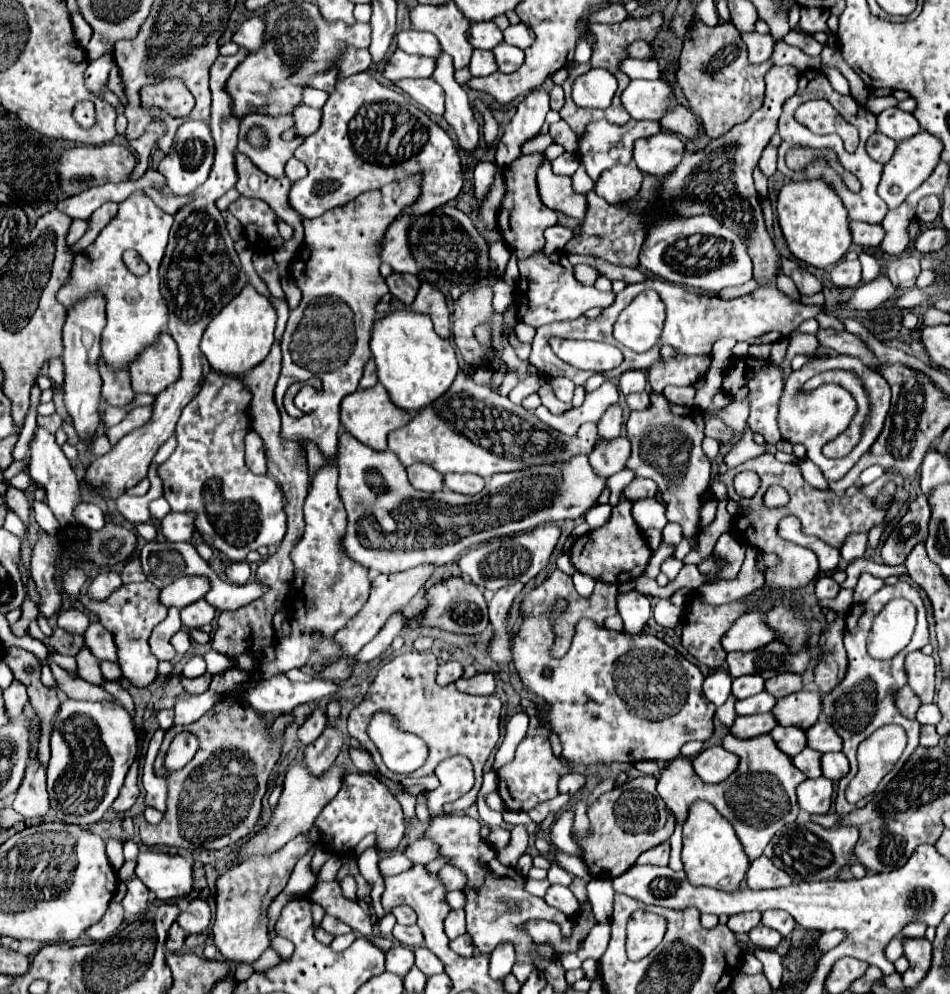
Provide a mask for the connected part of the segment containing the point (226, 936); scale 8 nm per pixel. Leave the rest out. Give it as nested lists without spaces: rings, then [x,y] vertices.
[[[297,836],[277,852],[269,856],[251,856],[249,860],[219,876],[215,898],[217,916],[213,924],[213,934],[215,946],[219,952],[223,952],[223,958],[237,964],[253,962],[269,948],[269,904],[283,892],[295,862],[301,858],[301,854],[307,852],[307,848],[307,840]]]

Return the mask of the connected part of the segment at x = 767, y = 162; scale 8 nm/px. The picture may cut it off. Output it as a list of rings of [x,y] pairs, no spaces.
[[[775,134],[775,138],[771,138],[771,142],[767,144],[767,148],[763,150],[763,156],[759,160],[759,170],[769,178],[775,174],[777,170],[777,148],[781,144],[781,138],[779,134]]]

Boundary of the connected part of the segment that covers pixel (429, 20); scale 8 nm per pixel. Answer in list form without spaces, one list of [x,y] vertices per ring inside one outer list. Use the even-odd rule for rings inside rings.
[[[447,2],[443,6],[417,4],[409,16],[413,30],[433,32],[439,38],[443,52],[453,58],[455,70],[469,66],[473,52],[473,46],[467,40],[469,22],[463,18],[463,14],[459,14],[459,8],[453,2]]]

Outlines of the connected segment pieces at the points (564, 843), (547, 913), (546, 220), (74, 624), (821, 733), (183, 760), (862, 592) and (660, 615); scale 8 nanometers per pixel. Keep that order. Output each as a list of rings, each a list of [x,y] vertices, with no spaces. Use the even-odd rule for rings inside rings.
[[[565,810],[553,822],[549,838],[551,838],[553,846],[561,848],[563,852],[567,852],[571,856],[581,856],[581,850],[579,850],[577,842],[573,842],[573,838],[571,838],[571,824],[573,824],[573,810]]]
[[[429,806],[431,824],[429,830],[425,830],[425,838],[435,842],[439,846],[439,856],[447,858],[447,864],[459,868],[467,884],[463,888],[465,894],[465,914],[467,914],[467,934],[471,936],[473,944],[479,948],[481,954],[491,954],[491,950],[501,942],[511,942],[517,952],[519,964],[535,964],[537,956],[543,958],[555,958],[555,952],[549,944],[533,944],[525,934],[521,934],[519,926],[531,918],[545,918],[553,920],[561,926],[563,936],[569,936],[573,930],[573,920],[567,918],[557,908],[547,906],[543,898],[537,898],[525,890],[525,878],[515,868],[505,868],[497,860],[497,852],[481,838],[479,820],[465,816],[465,814],[445,814],[443,810],[433,810]]]
[[[539,152],[529,154],[529,156],[521,154],[517,160],[503,166],[505,196],[501,200],[501,208],[499,208],[499,214],[497,214],[497,228],[503,236],[503,242],[511,250],[517,252],[519,260],[525,260],[525,258],[533,256],[535,252],[543,250],[543,246],[545,246],[545,238],[543,238],[545,228],[557,224],[557,212],[543,206],[543,202],[539,198],[539,190],[537,190],[535,170],[537,170],[541,160],[543,160],[543,156]]]
[[[71,608],[71,610],[61,610],[61,612],[59,612],[59,628],[67,630],[69,634],[79,634],[79,636],[83,636],[85,630],[89,628],[89,618],[87,618],[85,612],[75,610],[75,608]]]
[[[819,720],[815,726],[807,730],[807,742],[809,748],[819,752],[839,752],[843,748],[841,736],[835,732],[835,728],[827,720]]]
[[[187,732],[177,734],[171,748],[169,748],[169,752],[167,752],[167,756],[165,756],[167,770],[183,768],[195,756],[195,748],[197,748],[197,742],[191,734],[187,734]]]
[[[861,574],[861,578],[859,578],[859,582],[857,582],[857,586],[855,586],[855,594],[853,594],[853,600],[855,600],[855,604],[863,604],[863,602],[867,602],[875,592],[879,592],[881,588],[885,586],[885,582],[881,580],[881,578],[875,578],[875,576],[871,576],[871,574]]]
[[[670,598],[659,599],[653,608],[653,616],[661,626],[673,629],[683,618],[683,610],[673,605]]]

